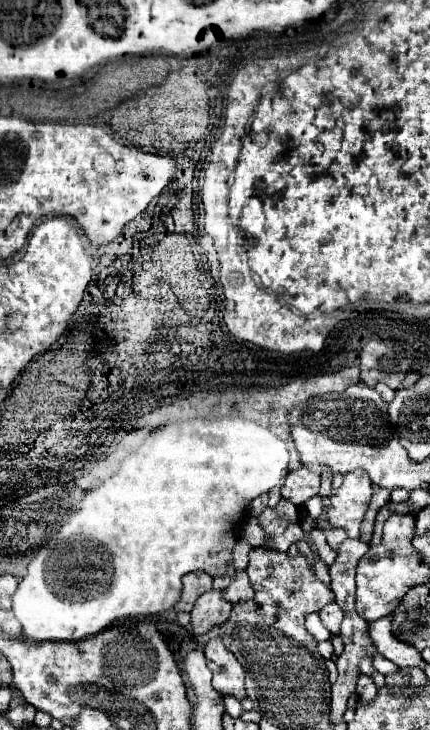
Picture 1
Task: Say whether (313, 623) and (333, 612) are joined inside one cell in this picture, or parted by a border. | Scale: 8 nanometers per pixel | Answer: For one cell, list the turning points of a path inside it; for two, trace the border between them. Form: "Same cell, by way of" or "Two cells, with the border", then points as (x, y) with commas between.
Two cells, with the border (319, 613), (319, 616), (321, 617), (321, 620), (323, 621), (325, 628), (329, 630), (333, 638)

